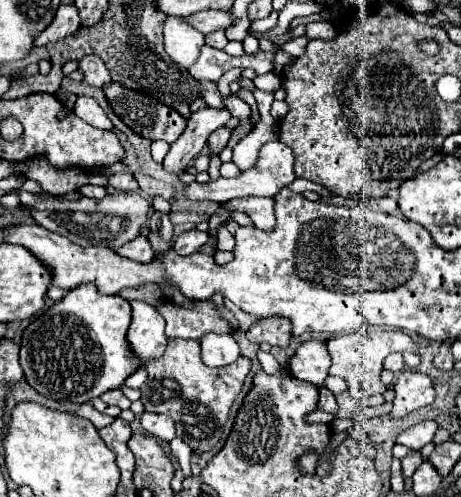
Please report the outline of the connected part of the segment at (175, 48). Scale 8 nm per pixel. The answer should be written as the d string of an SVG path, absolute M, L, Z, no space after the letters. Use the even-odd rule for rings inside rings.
M167 16L163 22L163 36L165 36L165 50L171 60L183 68L195 64L203 42L203 34L183 22L177 16Z

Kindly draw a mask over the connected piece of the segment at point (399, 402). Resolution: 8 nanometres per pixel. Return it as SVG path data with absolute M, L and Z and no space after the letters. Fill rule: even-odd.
M403 370L397 376L395 394L397 396L393 400L393 410L389 414L391 418L407 416L409 412L429 406L435 400L435 388L431 378L413 370Z

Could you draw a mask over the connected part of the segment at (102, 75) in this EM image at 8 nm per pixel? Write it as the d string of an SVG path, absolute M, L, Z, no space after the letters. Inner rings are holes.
M85 56L81 62L79 62L79 70L83 70L85 74L85 82L91 84L91 86L103 86L107 82L111 82L111 76L103 64L101 58L97 56Z

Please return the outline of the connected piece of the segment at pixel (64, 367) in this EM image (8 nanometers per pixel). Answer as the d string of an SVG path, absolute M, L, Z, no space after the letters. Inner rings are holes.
M81 284L69 290L61 300L57 300L51 308L47 308L23 330L19 362L27 384L33 386L45 398L57 402L73 402L73 404L89 402L107 390L119 388L139 364L131 354L125 336L129 322L131 322L131 306L121 296L97 294L95 286L91 284Z

